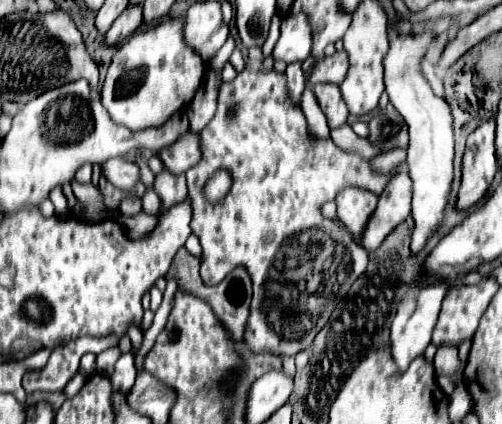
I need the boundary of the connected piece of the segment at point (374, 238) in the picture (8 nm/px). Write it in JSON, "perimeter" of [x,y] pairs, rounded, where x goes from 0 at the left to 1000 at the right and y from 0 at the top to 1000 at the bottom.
{"perimeter":[[[795,403],[791,413],[787,408],[779,413],[771,446],[755,460],[751,488],[739,502],[719,554],[703,559],[703,550],[687,535],[687,526],[679,526],[675,512],[667,512],[663,521],[683,545],[691,545],[699,554],[699,564],[707,564],[723,587],[747,592],[755,583],[759,564],[767,564],[767,554],[783,535],[791,535],[791,526],[807,521],[815,502],[819,502],[819,422],[815,422],[811,403]]]}

